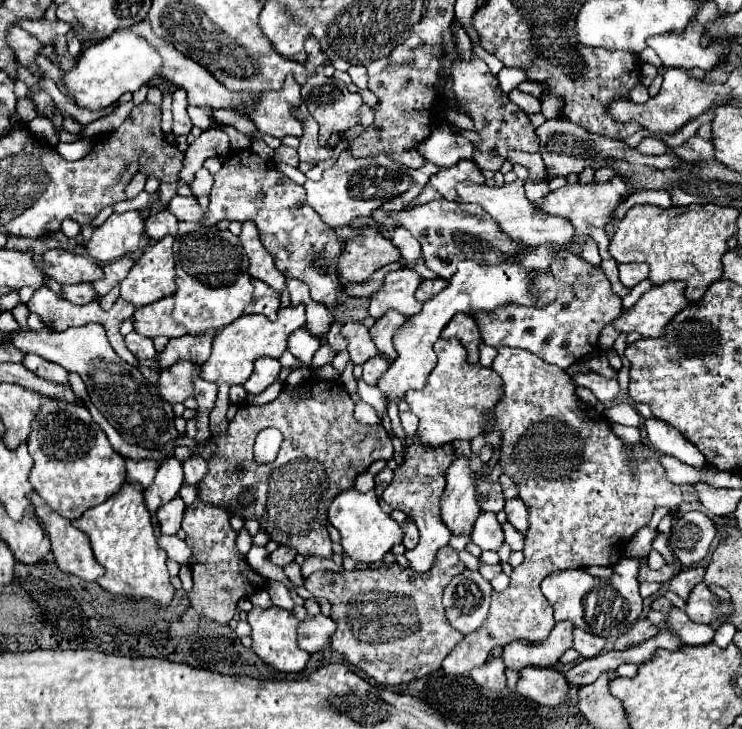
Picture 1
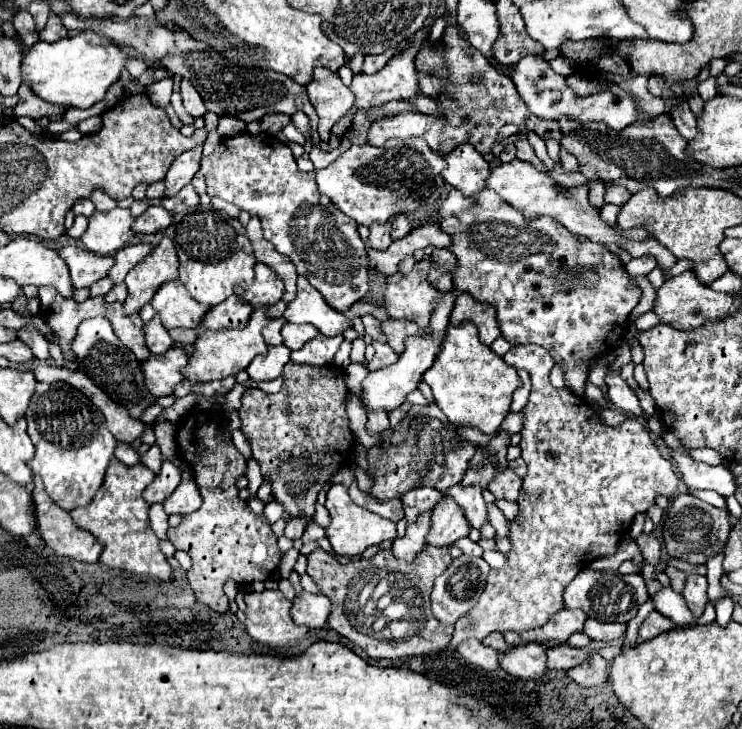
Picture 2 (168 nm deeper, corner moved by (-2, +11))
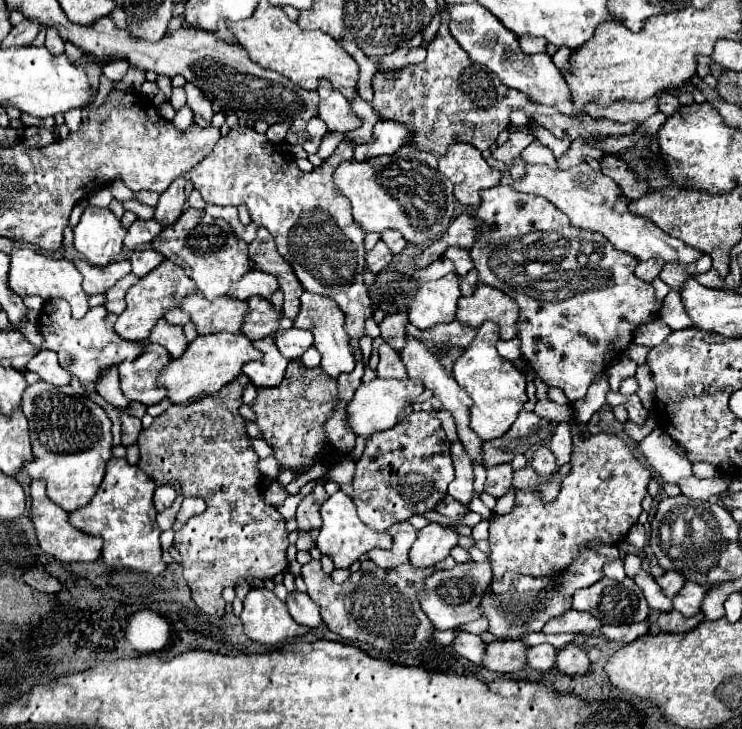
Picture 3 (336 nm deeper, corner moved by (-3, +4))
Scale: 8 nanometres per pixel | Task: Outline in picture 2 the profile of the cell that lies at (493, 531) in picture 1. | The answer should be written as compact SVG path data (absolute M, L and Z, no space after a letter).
M458 482L450 486L446 492L456 500L456 504L460 504L470 526L480 528L486 522L486 502L482 498L482 488L478 484L462 486L462 482Z

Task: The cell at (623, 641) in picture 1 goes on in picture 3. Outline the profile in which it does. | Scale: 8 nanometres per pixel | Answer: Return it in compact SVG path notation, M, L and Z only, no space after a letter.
M679 611L671 613L661 613L657 619L657 627L661 633L687 633L695 629L703 621L703 613L695 617L683 617Z

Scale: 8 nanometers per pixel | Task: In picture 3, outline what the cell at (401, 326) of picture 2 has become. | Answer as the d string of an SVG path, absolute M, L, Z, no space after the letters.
M407 337L405 339L405 347L399 351L399 357L403 361L403 365L407 367L407 375L409 377L419 377L423 381L423 385L427 389L433 391L435 397L439 397L445 405L445 409L449 409L455 417L455 425L457 425L457 435L465 447L465 451L469 453L469 457L475 461L481 461L481 439L475 435L475 431L469 429L469 407L471 407L471 399L469 395L465 395L465 391L457 385L457 381L443 369L441 365L441 359L439 359L439 353L431 351L427 345L423 345L419 339L413 339L413 337Z

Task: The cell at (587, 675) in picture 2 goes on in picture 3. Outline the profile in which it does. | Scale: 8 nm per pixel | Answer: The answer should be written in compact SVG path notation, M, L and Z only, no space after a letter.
M569 643L557 653L557 669L565 675L587 675L591 671L591 661L581 647Z

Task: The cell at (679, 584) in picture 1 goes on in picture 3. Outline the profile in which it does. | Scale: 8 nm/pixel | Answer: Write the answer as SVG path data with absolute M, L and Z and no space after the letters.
M667 571L663 577L655 579L659 583L659 587L663 589L663 593L667 597L675 597L679 593L679 589L685 585L685 577L679 575L677 571Z

